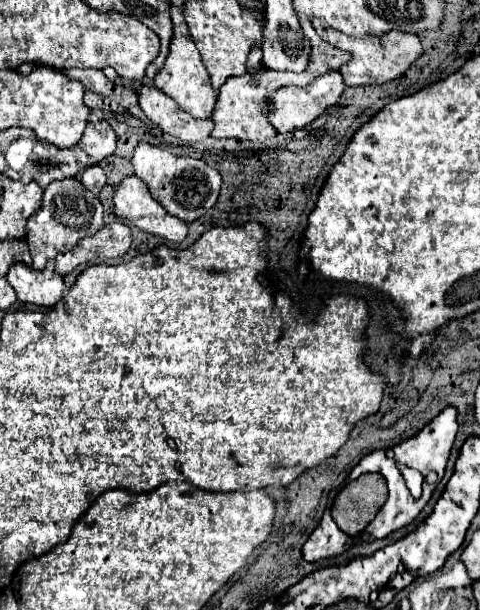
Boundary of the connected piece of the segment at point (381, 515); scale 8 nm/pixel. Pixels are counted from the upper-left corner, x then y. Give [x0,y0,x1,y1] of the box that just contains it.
[368,463,420,541]

